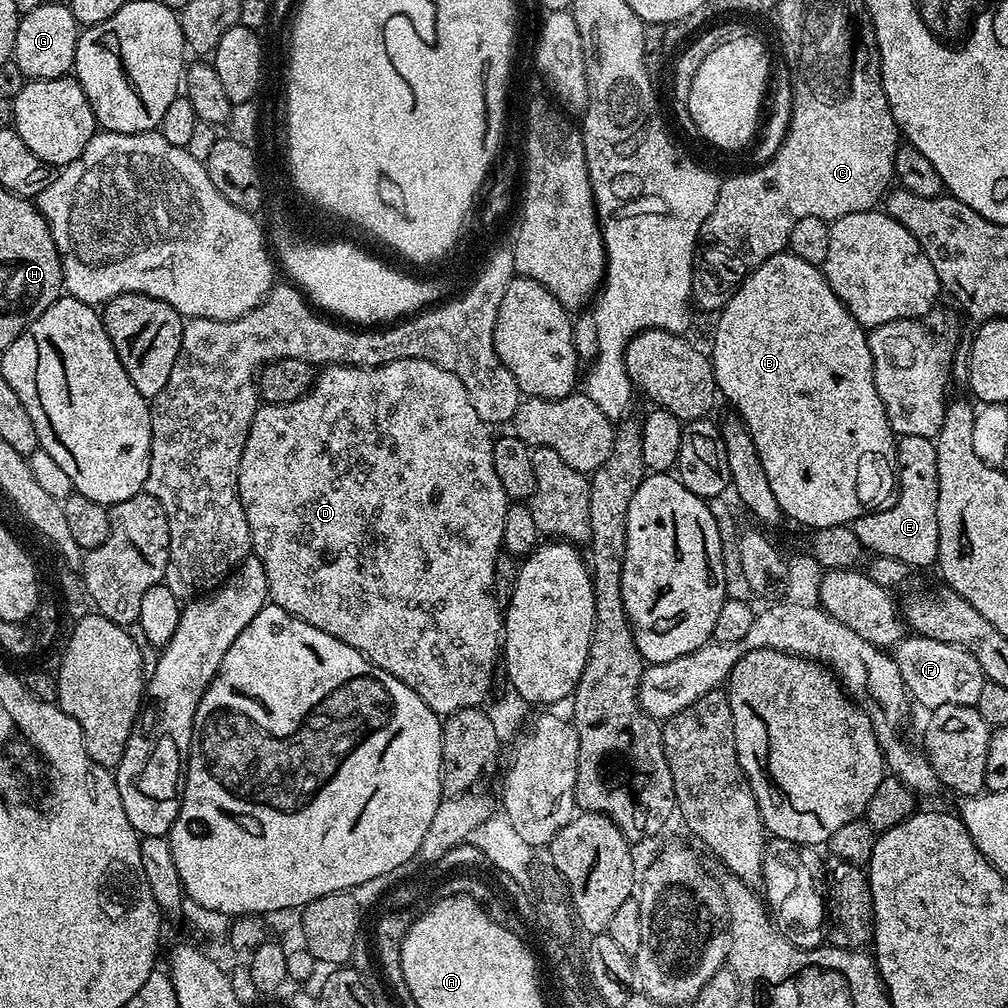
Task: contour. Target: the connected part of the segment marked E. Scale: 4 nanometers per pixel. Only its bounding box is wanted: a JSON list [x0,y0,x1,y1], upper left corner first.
[851,436,938,569]

